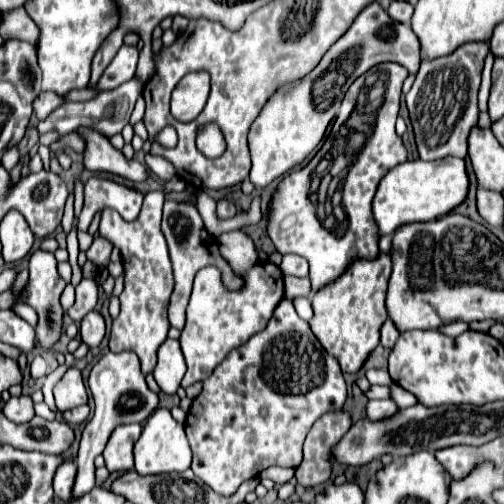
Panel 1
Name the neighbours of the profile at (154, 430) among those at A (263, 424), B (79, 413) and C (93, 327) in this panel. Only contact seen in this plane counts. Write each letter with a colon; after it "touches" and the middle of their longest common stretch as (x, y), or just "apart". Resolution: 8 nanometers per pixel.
A: touches (188, 445)
B: apart
C: apart

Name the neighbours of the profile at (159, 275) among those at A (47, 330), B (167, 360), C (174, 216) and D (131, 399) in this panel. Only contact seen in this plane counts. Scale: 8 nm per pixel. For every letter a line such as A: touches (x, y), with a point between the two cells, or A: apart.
A: apart
B: touches (157, 355)
C: touches (173, 277)
D: touches (135, 354)

